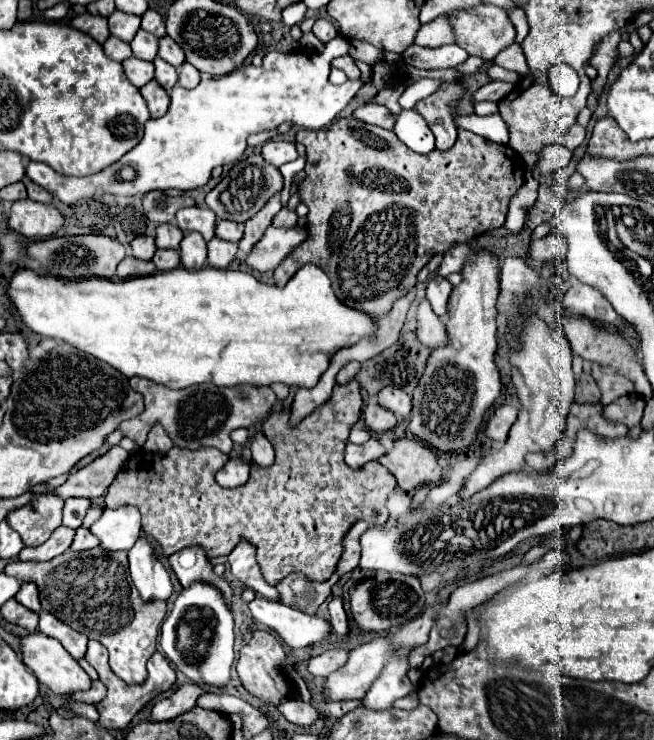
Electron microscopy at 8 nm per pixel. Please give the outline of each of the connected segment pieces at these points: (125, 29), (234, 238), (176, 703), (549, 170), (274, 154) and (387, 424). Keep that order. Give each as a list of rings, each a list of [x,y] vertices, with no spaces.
[[[115,10],[111,16],[109,16],[109,30],[113,36],[125,40],[125,42],[131,42],[137,34],[141,26],[141,18],[139,16],[133,16],[133,14],[125,14],[125,12],[119,12]]]
[[[217,220],[217,236],[229,242],[239,242],[243,236],[243,224],[229,222],[229,220]]]
[[[187,682],[187,684],[179,686],[169,698],[159,700],[153,706],[153,710],[151,710],[151,718],[157,720],[157,722],[177,718],[177,716],[189,712],[197,704],[197,698],[201,694],[205,694],[205,688],[203,686],[197,686],[193,682]]]
[[[551,144],[547,148],[543,148],[543,152],[539,152],[539,162],[529,170],[531,174],[541,174],[541,176],[547,176],[547,174],[553,174],[555,170],[567,166],[571,162],[571,150],[561,146],[561,144]]]
[[[275,138],[275,140],[269,140],[263,150],[261,150],[263,158],[273,164],[273,166],[281,166],[285,162],[291,162],[297,158],[297,150],[295,150],[295,144],[293,142],[287,142],[287,140],[281,140],[281,138]]]
[[[369,402],[365,406],[365,424],[373,430],[373,432],[385,432],[385,430],[391,430],[399,420],[393,412],[381,408],[377,402]]]

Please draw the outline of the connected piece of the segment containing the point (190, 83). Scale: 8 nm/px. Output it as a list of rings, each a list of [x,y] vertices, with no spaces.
[[[183,64],[179,68],[179,84],[183,88],[195,88],[199,84],[199,70],[191,64]]]

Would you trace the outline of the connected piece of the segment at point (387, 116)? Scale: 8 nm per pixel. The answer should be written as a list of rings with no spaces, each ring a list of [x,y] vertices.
[[[375,102],[371,104],[363,104],[359,106],[353,116],[365,124],[375,124],[375,126],[381,126],[381,128],[387,128],[391,130],[393,124],[395,124],[395,116],[385,108],[385,106],[379,106]]]

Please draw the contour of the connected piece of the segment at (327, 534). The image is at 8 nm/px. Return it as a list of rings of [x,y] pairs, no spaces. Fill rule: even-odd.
[[[349,380],[343,386],[335,384],[331,398],[297,426],[289,424],[289,410],[281,408],[271,412],[263,422],[263,432],[275,448],[275,462],[269,468],[261,468],[253,462],[247,484],[239,488],[221,488],[215,482],[215,472],[211,472],[211,454],[217,454],[215,448],[189,450],[173,446],[169,452],[135,452],[129,456],[121,472],[117,472],[105,496],[105,504],[107,508],[125,504],[137,506],[143,516],[143,530],[161,544],[165,556],[191,544],[205,548],[209,558],[227,556],[245,538],[257,548],[259,568],[269,584],[277,584],[291,572],[301,572],[313,582],[325,582],[337,568],[345,532],[361,518],[371,524],[385,524],[389,518],[385,500],[395,488],[395,476],[379,462],[369,462],[363,468],[353,470],[343,460],[349,432],[361,416],[361,404],[359,382]]]

